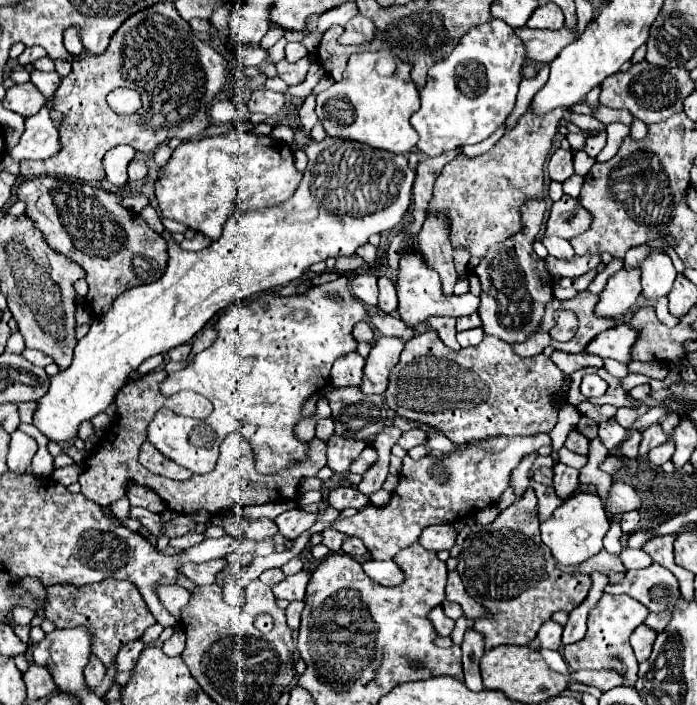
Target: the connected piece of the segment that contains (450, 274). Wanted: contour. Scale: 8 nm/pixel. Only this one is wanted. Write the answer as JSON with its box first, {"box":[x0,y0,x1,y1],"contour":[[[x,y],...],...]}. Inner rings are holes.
{"box":[417,215,457,295],"contour":[[[427,215],[423,229],[417,235],[419,255],[425,265],[435,269],[441,277],[443,295],[453,293],[453,285],[457,281],[457,271],[453,267],[453,247],[449,241],[449,221],[441,215]]]}

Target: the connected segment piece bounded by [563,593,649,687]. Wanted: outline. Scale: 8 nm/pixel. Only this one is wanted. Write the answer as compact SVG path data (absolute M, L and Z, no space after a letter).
M603 595L603 599L597 603L597 607L591 611L589 619L587 619L587 635L573 643L573 645L565 645L563 647L563 657L569 663L571 671L577 669L611 669L615 667L617 671L623 671L623 675L627 675L627 683L625 685L635 685L637 679L637 659L631 651L629 645L629 635L633 629L637 629L645 617L649 615L649 609L635 601L629 595Z

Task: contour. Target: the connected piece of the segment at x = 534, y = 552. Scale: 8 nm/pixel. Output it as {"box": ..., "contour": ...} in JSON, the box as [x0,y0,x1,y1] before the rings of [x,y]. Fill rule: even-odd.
{"box":[457,487,591,651],"contour":[[[529,487],[525,491],[525,495],[517,503],[513,503],[511,507],[501,511],[493,523],[473,529],[461,547],[457,573],[461,573],[467,593],[493,613],[491,619],[485,619],[485,621],[477,619],[473,625],[473,629],[483,635],[485,651],[489,651],[497,645],[531,645],[537,637],[539,627],[555,611],[565,611],[565,613],[573,611],[587,597],[587,591],[591,587],[591,579],[587,573],[581,573],[581,571],[561,573],[555,567],[549,547],[541,541],[535,507],[537,507],[537,497],[535,497],[533,489]]]}

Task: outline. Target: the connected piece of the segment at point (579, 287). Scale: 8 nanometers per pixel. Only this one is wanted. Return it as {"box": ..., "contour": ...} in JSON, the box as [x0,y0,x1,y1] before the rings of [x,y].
{"box":[555,271,597,291],"contour":[[[589,271],[587,275],[581,275],[581,277],[575,277],[575,279],[557,279],[555,283],[559,287],[567,287],[567,289],[575,289],[575,291],[585,291],[595,275],[597,275],[597,271]]]}

